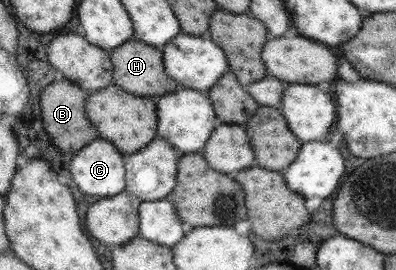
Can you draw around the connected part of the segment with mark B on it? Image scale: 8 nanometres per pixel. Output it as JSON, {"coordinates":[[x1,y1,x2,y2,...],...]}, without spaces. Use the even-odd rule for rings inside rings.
{"coordinates":[[67,79,56,80,46,84,39,93,39,108,42,117,42,127,54,147,64,153,76,153,87,143,94,141,98,135,95,127,89,123,84,106,88,94]]}

